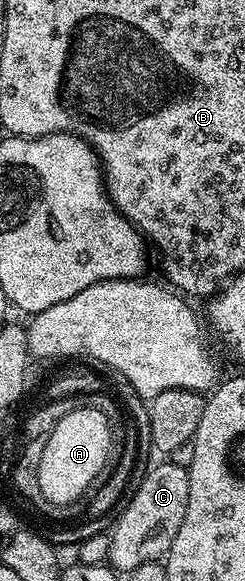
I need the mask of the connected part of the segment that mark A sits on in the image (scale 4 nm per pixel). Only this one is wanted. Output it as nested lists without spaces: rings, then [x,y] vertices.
[[[76,408],[52,428],[42,443],[38,469],[38,483],[44,500],[53,506],[73,507],[73,502],[94,481],[97,483],[103,477],[102,469],[110,458],[110,445],[114,442],[110,428],[112,422],[108,416],[94,408]]]

